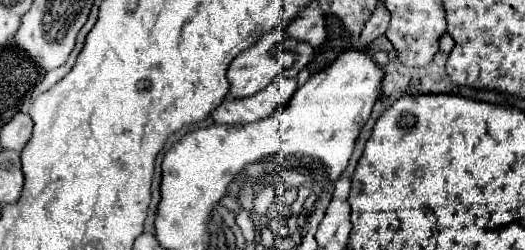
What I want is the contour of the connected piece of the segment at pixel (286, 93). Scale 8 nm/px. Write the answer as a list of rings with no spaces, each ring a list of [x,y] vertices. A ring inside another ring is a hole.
[[[276,77],[262,93],[244,99],[224,99],[212,111],[212,117],[216,123],[226,123],[226,125],[254,123],[268,117],[282,105],[286,105],[294,95],[294,91],[296,91],[296,79]]]

